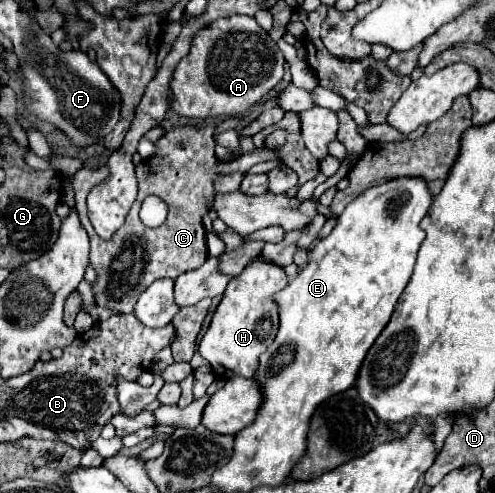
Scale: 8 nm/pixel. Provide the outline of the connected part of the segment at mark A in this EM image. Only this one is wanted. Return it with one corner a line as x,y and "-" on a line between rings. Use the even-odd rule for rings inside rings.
221,18
195,34
191,52
173,72
173,100
169,108
183,118
217,118
247,112
259,104
281,80
285,58
277,42
263,30
255,18

